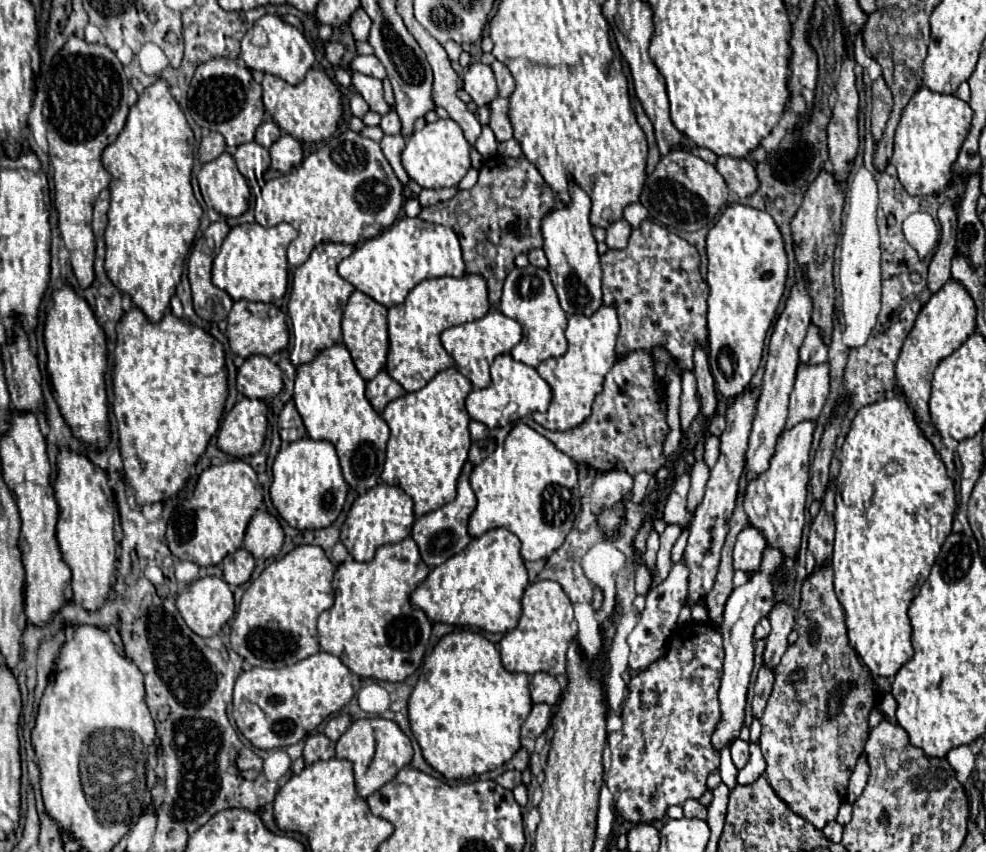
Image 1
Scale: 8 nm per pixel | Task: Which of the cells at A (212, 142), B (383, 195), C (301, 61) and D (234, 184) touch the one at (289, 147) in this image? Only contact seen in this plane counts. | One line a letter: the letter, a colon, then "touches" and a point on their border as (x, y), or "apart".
A: apart
B: touches (296, 166)
C: apart
D: apart

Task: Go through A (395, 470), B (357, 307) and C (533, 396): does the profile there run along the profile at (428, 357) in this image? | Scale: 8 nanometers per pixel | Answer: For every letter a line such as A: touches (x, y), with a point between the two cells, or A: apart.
A: touches (430, 380)
B: touches (388, 338)
C: apart

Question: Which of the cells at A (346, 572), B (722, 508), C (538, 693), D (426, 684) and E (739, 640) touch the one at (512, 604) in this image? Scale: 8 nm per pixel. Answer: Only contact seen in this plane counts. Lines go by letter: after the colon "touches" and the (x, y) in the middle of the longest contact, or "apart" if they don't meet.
A: touches (419, 607)
B: apart
C: apart
D: touches (471, 628)
E: apart

